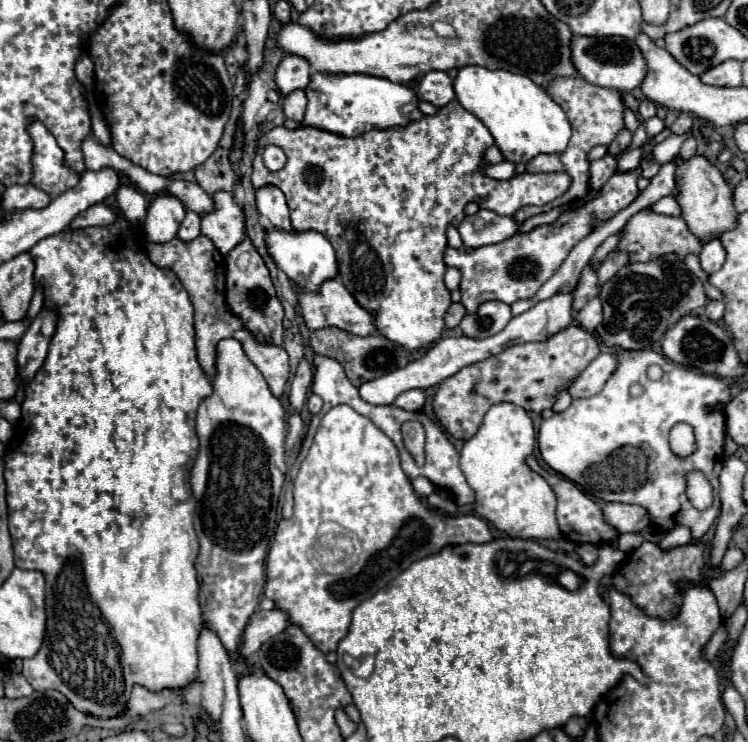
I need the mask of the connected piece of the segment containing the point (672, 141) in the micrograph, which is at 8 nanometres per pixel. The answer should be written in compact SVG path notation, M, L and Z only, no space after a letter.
M692 131L682 133L682 135L672 133L664 143L658 143L658 145L652 149L652 159L658 161L658 163L668 163L668 161L672 161L672 159L678 155L682 143L684 143L688 137L692 137Z

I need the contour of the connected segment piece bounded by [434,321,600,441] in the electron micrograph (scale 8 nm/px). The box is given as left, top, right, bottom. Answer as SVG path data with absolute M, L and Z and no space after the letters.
M574 321L542 343L512 345L500 355L468 365L456 375L444 379L434 397L434 415L452 437L466 441L476 435L484 413L494 403L508 401L534 413L552 409L556 395L562 389L568 389L598 355L600 341L596 339L596 335Z

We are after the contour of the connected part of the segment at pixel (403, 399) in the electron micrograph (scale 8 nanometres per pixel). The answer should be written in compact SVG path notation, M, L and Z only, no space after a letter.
M412 389L404 391L394 399L394 405L406 411L420 411L424 405L424 391L422 389Z

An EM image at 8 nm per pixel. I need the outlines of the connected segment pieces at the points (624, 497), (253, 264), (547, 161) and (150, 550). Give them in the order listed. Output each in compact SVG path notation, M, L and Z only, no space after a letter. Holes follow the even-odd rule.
M652 349L618 351L618 359L620 359L618 369L612 373L612 377L598 395L588 399L574 399L566 411L556 413L554 417L542 421L538 431L540 453L554 471L574 481L586 493L602 501L642 505L648 509L654 525L662 525L666 529L674 529L676 525L688 525L692 529L692 539L698 541L710 529L712 521L720 513L718 475L724 463L724 413L706 413L704 407L706 405L726 407L730 399L730 389L720 377L682 369ZM650 365L660 365L664 375L656 381L648 379ZM676 423L688 423L694 427L696 433L696 451L686 457L678 457L668 443L670 427ZM692 471L704 473L704 477L712 485L714 501L706 511L698 511L686 495L686 473Z
M248 235L244 237L242 243L238 243L230 251L226 265L228 265L228 269L226 269L226 291L228 293L226 295L228 295L228 305L230 305L232 313L244 323L244 327L254 335L256 341L282 347L282 343L284 343L284 329L282 329L284 309L276 297L268 267L264 263L264 259L260 257L260 253L256 251L256 247L252 245L252 241L248 239ZM244 253L248 253L248 265L240 267L238 257L242 257Z
M564 77L564 79L554 79L552 83L548 83L546 91L564 109L564 113L572 125L572 137L570 137L568 147L560 155L536 155L536 159L532 159L526 165L526 171L528 173L568 173L572 179L572 185L564 195L560 195L558 199L554 199L548 205L542 205L542 207L528 205L528 207L522 207L520 211L516 211L514 219L520 219L520 221L526 221L538 213L546 213L552 207L564 205L572 199L584 197L588 193L588 167L590 167L590 163L586 161L586 153L594 145L610 145L614 141L614 137L618 135L618 131L624 129L624 105L620 101L618 91L614 91L614 89L592 85L592 83L584 81L582 77Z
M118 207L112 209L116 213L112 225L86 227L80 231L66 229L42 239L28 251L36 265L34 283L44 289L44 307L52 309L58 321L50 339L48 357L42 371L36 373L24 391L22 417L4 451L8 523L14 541L16 567L40 571L46 579L46 637L40 651L34 657L24 659L22 675L34 691L60 691L78 711L98 719L118 717L124 711L134 685L162 691L166 687L184 687L196 679L196 639L202 627L202 609L198 603L198 579L194 571L194 559L198 555L198 537L192 527L196 499L192 499L188 477L200 445L196 435L196 414L200 401L212 393L212 383L196 357L194 311L186 289L172 269L156 267L148 259L140 245L146 239L142 225L132 225Z

